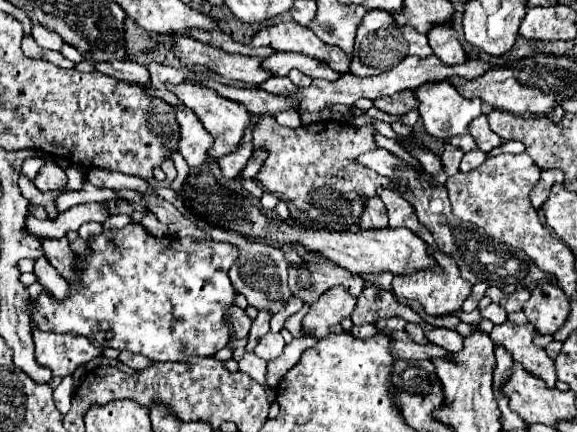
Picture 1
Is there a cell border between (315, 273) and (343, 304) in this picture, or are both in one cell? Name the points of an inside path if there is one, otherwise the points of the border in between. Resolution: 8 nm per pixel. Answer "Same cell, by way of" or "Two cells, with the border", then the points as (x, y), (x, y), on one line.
Two cells, with the border (311, 305), (317, 302), (318, 298), (326, 290), (334, 286), (343, 286), (352, 296), (357, 297)

